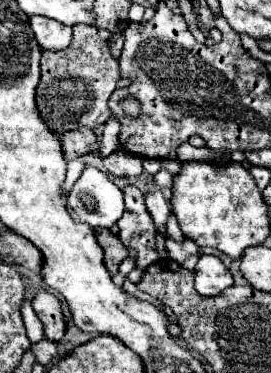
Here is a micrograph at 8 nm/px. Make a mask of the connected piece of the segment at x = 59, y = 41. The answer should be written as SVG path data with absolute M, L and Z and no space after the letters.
M31 16L29 22L43 50L63 50L69 46L73 36L73 30L69 26L59 24L57 20L51 20L45 16Z

